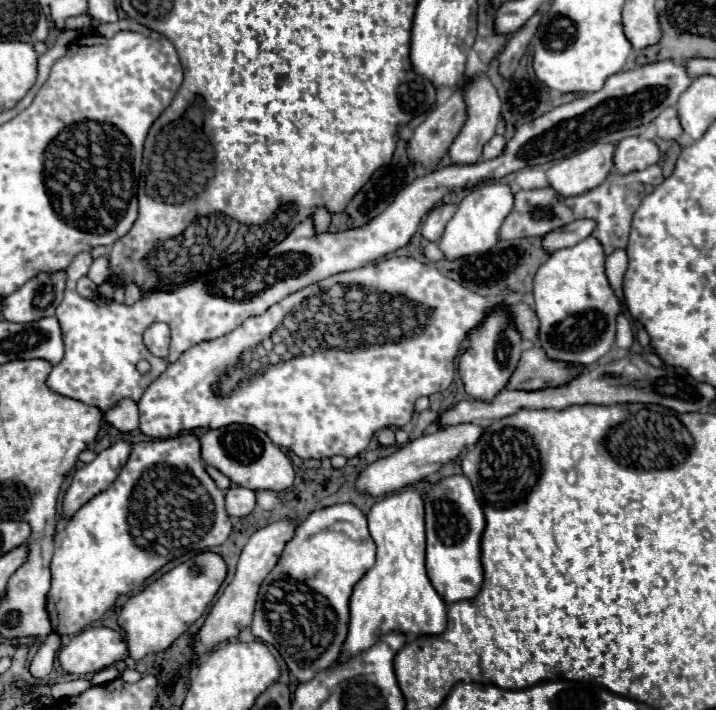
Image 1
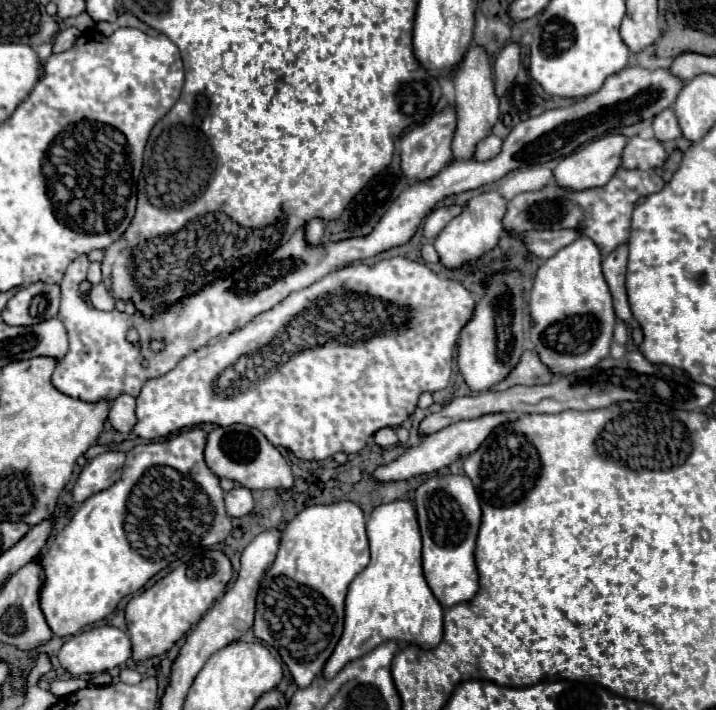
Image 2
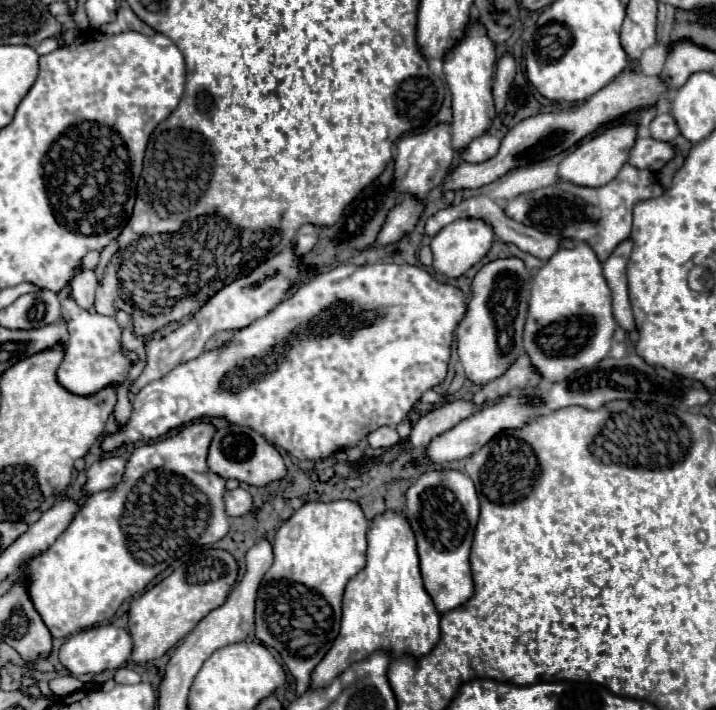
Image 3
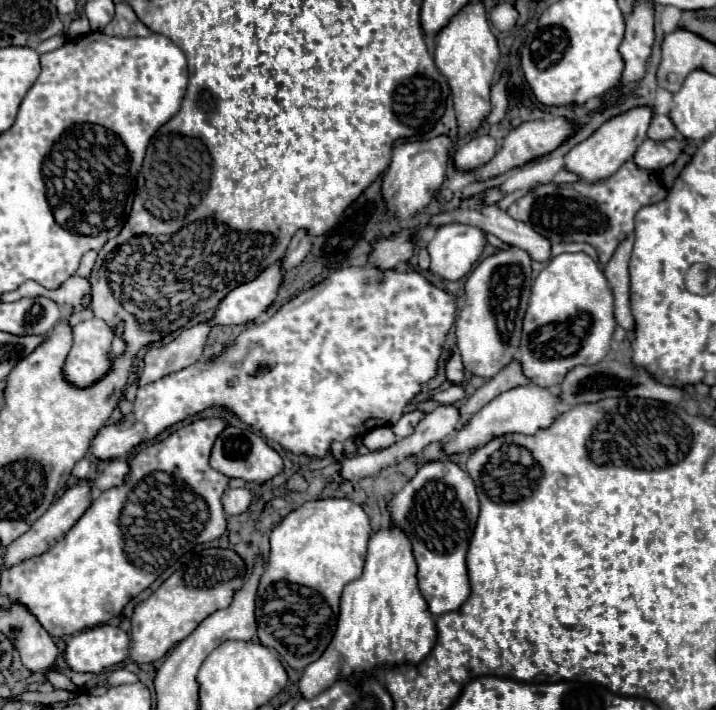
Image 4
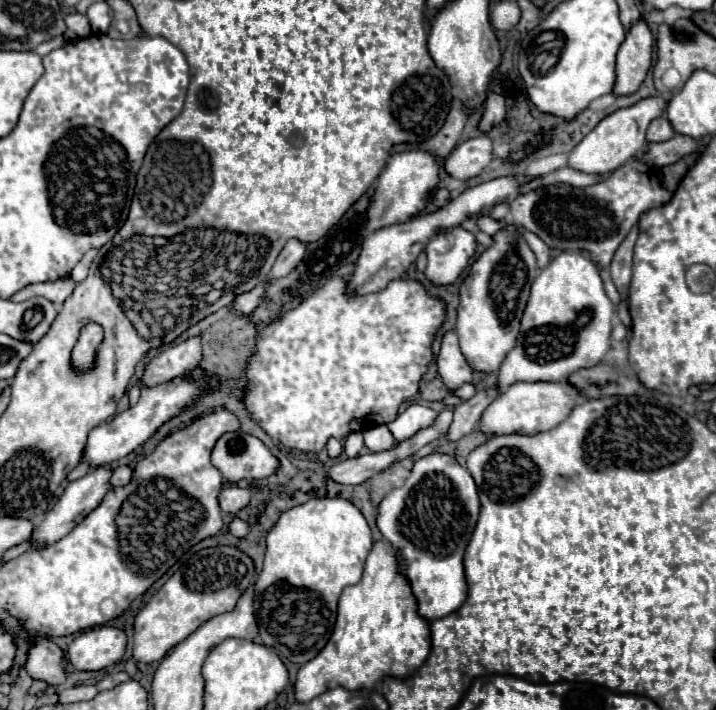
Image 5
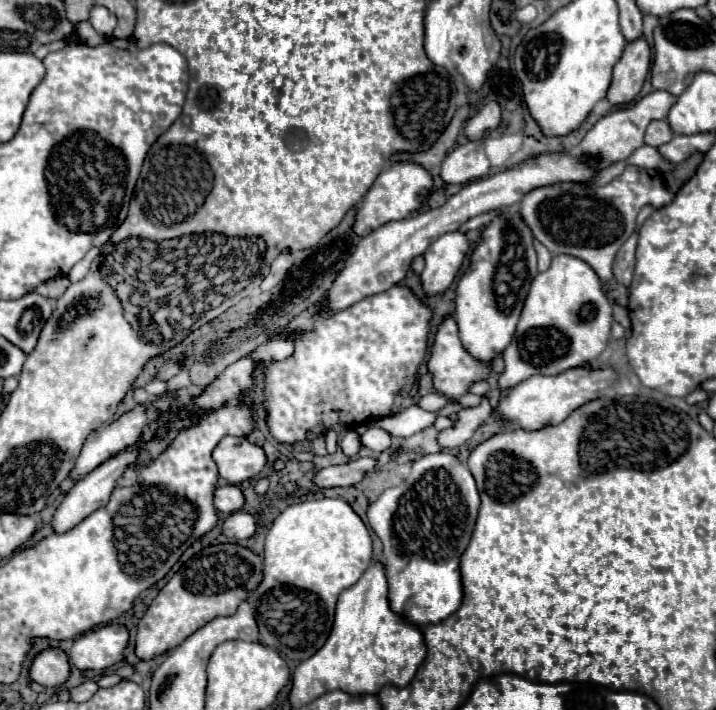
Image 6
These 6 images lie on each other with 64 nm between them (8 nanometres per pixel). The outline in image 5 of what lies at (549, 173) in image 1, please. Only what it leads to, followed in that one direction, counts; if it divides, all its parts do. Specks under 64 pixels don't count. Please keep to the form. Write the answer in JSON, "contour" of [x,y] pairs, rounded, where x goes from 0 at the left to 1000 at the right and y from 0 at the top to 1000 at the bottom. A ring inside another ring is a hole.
{"contour":[[[899,138],[880,152],[860,155],[858,161],[846,163],[793,220],[793,234],[818,245],[849,245],[858,242],[872,228],[888,223],[902,203],[902,180],[916,166],[925,163],[930,144],[922,138]]]}

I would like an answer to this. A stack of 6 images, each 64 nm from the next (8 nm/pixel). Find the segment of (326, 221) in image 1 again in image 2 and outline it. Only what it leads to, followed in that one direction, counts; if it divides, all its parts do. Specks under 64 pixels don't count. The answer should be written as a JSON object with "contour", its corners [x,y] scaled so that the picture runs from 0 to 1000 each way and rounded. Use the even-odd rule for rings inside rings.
{"contour":[[[436,307],[430,315],[427,315],[427,338],[433,344],[444,344],[447,335],[453,330],[453,310],[450,307]]]}

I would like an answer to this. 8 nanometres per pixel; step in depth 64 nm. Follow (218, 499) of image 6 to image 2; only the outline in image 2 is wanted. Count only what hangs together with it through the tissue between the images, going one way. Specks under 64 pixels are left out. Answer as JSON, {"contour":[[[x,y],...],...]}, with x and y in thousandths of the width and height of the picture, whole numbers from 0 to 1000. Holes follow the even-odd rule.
{"contour":[[[327,685],[321,693],[313,696],[313,704],[318,727],[344,727],[355,715],[352,693],[341,685]]]}

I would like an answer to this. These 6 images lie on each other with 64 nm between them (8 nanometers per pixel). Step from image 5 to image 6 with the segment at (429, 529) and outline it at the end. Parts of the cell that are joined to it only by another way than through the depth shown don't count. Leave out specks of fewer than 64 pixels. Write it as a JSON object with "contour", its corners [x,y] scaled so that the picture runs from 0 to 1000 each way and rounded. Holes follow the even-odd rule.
{"contour":[[[598,639],[578,651],[575,668],[561,682],[542,687],[525,707],[514,715],[514,732],[522,749],[536,766],[534,792],[539,797],[539,811],[545,820],[545,851],[550,862],[570,868],[573,876],[584,882],[612,879],[623,873],[645,851],[645,817],[642,817],[642,783],[651,775],[665,727],[670,715],[670,699],[656,662],[642,654],[631,639]]]}

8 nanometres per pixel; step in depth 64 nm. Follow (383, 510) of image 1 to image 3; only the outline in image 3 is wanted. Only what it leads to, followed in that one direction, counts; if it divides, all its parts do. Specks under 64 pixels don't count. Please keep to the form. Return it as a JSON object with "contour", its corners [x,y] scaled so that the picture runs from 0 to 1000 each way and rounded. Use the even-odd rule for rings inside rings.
{"contour":[[[539,718],[534,724],[525,724],[514,744],[514,794],[483,825],[475,893],[466,901],[461,918],[441,938],[441,946],[436,946],[436,966],[439,969],[458,966],[492,932],[503,932],[525,915],[545,915],[553,924],[556,921],[589,924],[589,921],[598,921],[612,907],[612,901],[615,901],[615,865],[612,865],[601,837],[595,834],[589,811],[587,811],[578,746],[575,746],[573,735],[567,732],[567,727],[559,721]]]}

